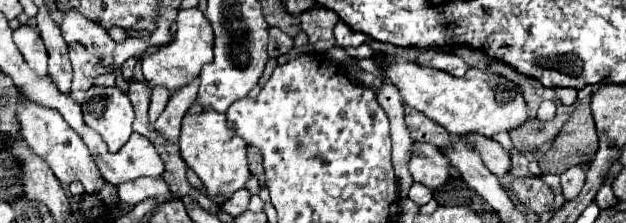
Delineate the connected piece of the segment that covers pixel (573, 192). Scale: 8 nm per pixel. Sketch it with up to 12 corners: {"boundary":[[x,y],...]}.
{"boundary":[[570,167],[560,175],[566,201],[582,191],[586,171]]}

